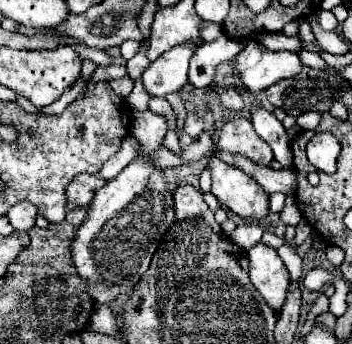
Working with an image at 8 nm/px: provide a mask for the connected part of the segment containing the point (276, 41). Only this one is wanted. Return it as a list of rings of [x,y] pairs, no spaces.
[[[268,33],[268,35],[260,35],[262,45],[266,45],[272,51],[296,51],[300,49],[298,45],[298,35],[294,37],[286,37],[282,33]]]

